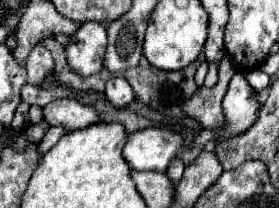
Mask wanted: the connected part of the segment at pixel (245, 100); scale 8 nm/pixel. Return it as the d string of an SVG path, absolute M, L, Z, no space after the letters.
M235 74L229 90L222 100L223 112L225 114L225 126L220 131L210 131L202 129L202 132L188 146L204 146L208 141L215 141L221 135L233 136L233 134L243 134L257 122L261 102L253 86L245 80L243 74Z

